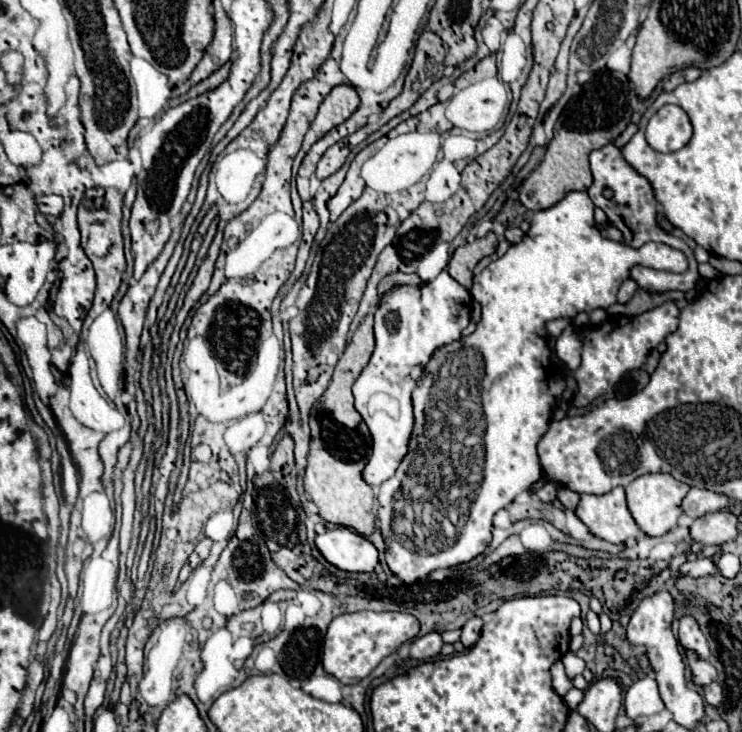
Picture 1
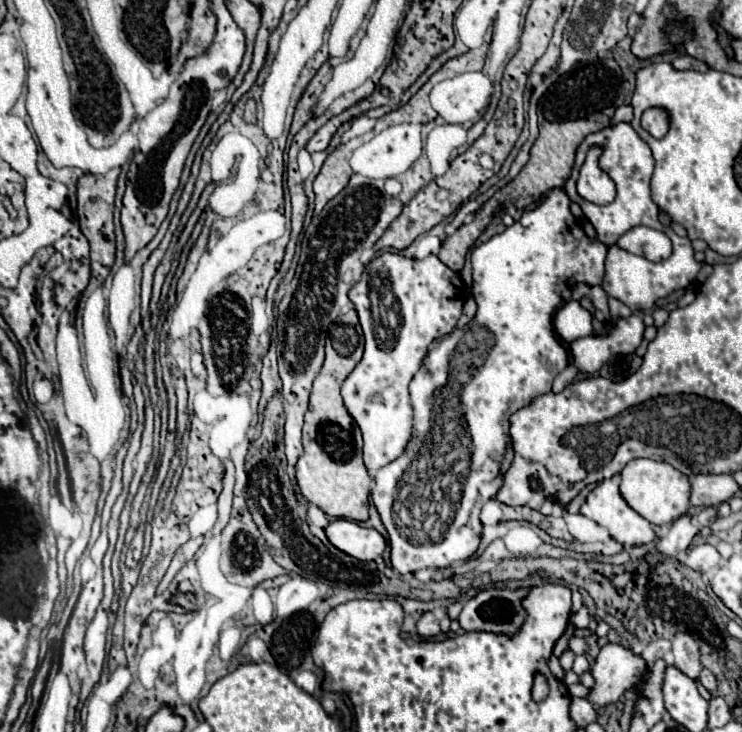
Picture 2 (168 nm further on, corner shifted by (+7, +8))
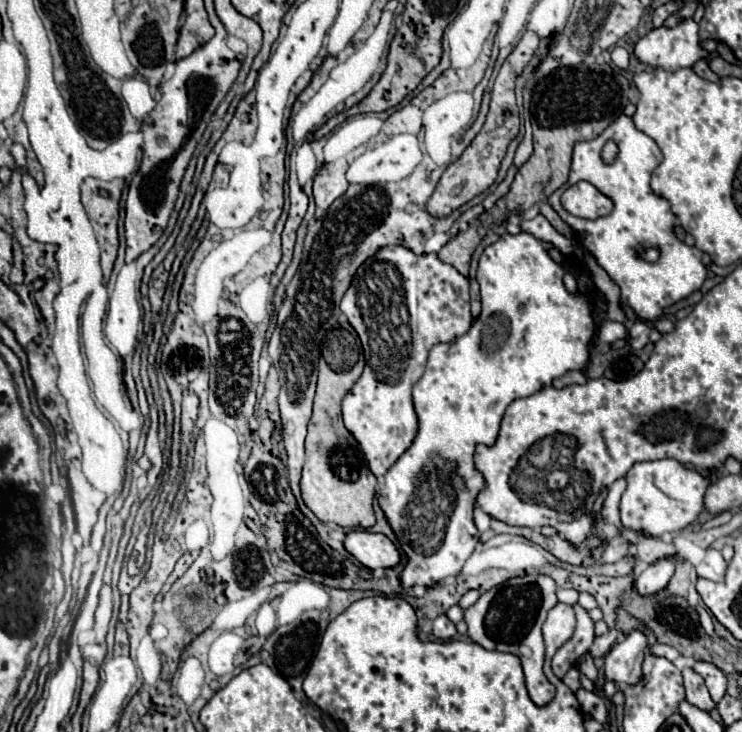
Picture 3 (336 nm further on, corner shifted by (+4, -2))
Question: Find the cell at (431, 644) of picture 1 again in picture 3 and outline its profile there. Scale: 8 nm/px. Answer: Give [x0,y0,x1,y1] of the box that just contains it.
[433,616,457,640]

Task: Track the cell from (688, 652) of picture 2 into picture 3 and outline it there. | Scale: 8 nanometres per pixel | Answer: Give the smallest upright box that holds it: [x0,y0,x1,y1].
[683,666,715,710]

